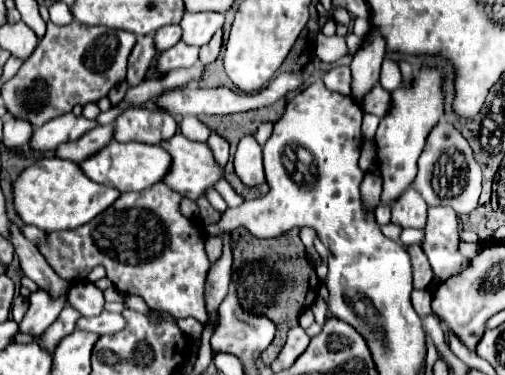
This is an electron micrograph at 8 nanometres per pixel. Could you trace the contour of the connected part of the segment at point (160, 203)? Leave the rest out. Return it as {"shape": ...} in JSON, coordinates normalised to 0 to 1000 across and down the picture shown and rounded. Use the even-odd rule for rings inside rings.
{"shape":[[[313,485],[293,507],[242,517],[210,565],[194,571],[178,597],[166,597],[162,608],[135,619],[99,619],[99,640],[91,640],[75,661],[107,715],[107,725],[135,752],[170,747],[178,720],[202,704],[210,715],[210,736],[242,784],[281,789],[301,827],[329,827],[345,848],[380,843],[392,859],[408,859],[412,827],[404,811],[404,752],[416,715],[416,693],[404,667],[408,624],[396,592],[388,592],[384,581],[368,581],[356,565],[356,539],[360,523],[352,512],[337,507],[337,496],[325,485]]]}

